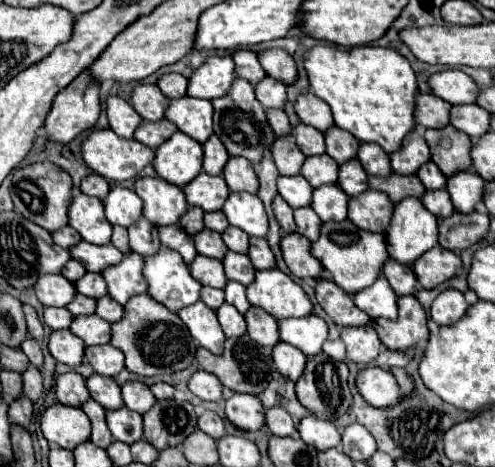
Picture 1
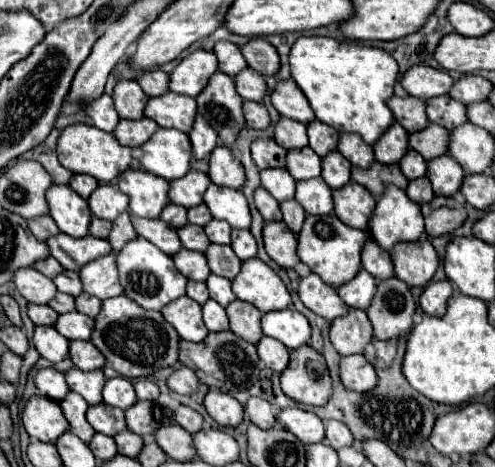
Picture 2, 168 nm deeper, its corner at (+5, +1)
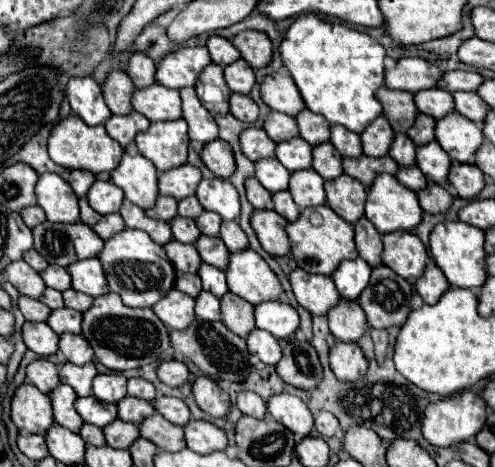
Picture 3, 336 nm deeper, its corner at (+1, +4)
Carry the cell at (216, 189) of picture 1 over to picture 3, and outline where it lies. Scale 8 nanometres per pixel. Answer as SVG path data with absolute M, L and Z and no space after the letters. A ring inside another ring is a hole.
M182 164L178 168L160 172L158 192L162 196L172 196L176 200L182 200L182 198L192 196L196 192L196 186L200 180L202 180L202 172L196 166Z

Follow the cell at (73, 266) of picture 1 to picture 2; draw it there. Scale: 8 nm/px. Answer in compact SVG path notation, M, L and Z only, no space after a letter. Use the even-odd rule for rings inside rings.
M48 257L48 259L42 259L42 261L36 261L34 263L34 269L38 269L40 273L44 273L46 277L54 279L56 275L60 275L64 271L64 267L54 259L54 257Z

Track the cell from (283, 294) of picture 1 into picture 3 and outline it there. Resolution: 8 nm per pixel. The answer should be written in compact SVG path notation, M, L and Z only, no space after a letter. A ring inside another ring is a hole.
M250 248L232 252L224 274L228 280L228 290L250 304L278 300L284 292L264 258Z

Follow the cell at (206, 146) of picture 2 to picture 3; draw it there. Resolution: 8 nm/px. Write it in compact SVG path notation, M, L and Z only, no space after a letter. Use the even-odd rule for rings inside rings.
M182 88L182 118L188 124L188 136L192 142L212 142L218 138L218 126L212 118L212 114L200 104L194 88Z

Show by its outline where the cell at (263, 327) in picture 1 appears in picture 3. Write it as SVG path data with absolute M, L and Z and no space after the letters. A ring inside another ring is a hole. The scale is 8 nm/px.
M226 292L226 296L220 298L220 304L222 304L222 322L234 334L246 338L248 332L256 328L254 326L254 306L242 300L240 296Z

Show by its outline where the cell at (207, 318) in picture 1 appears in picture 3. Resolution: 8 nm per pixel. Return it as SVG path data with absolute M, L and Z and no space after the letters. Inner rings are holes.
M176 288L170 290L158 304L152 306L154 314L166 324L168 330L184 330L190 326L194 316L194 298L178 292Z

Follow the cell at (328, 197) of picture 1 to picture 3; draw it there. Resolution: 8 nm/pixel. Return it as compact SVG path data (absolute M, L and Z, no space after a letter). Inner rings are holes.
M298 170L290 174L288 190L300 210L310 206L320 206L326 202L324 194L324 178L314 170Z

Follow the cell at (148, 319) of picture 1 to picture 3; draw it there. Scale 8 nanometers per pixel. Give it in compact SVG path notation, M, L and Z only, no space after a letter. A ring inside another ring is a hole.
M106 294L94 298L92 306L82 314L82 336L90 342L94 356L106 368L122 372L130 368L142 368L144 364L160 362L170 350L168 328L158 320L152 308L128 308L118 294Z

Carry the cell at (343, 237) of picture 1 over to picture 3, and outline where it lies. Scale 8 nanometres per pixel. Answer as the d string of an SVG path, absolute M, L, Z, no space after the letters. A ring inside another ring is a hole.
M326 204L302 210L300 216L298 216L298 220L286 224L286 234L288 234L288 240L290 240L292 258L296 260L296 264L302 270L312 272L312 274L326 274L326 276L330 276L334 272L334 268L340 264L340 260L344 260L344 258L356 258L358 256L356 246L354 246L354 226L348 224L346 220L342 220ZM312 212L318 212L322 216L322 222L318 226L314 226L310 222Z

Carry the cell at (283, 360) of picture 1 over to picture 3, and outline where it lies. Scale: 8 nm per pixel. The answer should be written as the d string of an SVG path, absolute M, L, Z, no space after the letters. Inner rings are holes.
M252 330L250 336L246 336L246 346L250 354L256 354L264 364L278 364L282 358L280 342L266 330Z

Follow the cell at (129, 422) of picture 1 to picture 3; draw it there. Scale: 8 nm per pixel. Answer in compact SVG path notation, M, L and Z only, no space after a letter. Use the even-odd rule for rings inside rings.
M94 396L78 398L74 402L74 408L76 408L76 412L82 416L82 420L86 424L94 424L98 428L104 428L106 424L116 420L116 404L100 402Z

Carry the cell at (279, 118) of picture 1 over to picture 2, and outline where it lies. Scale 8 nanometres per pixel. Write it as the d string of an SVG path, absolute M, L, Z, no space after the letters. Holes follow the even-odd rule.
M246 101L244 103L244 115L246 115L246 121L252 129L266 129L270 127L270 113L268 109L262 105L262 103L252 103L252 101Z

